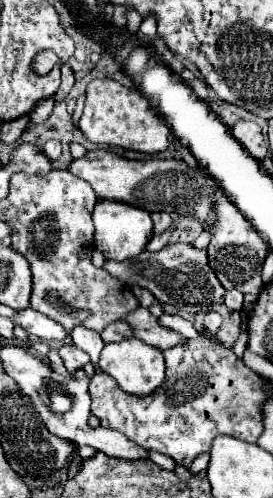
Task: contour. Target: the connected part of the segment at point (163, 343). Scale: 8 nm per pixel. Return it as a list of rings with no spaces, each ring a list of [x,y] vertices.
[[[138,308],[136,312],[132,312],[126,322],[134,328],[134,336],[140,338],[146,344],[152,344],[160,350],[168,350],[174,348],[176,344],[184,344],[186,338],[166,326],[162,326],[158,322],[156,316],[152,316],[152,312],[148,308]]]

